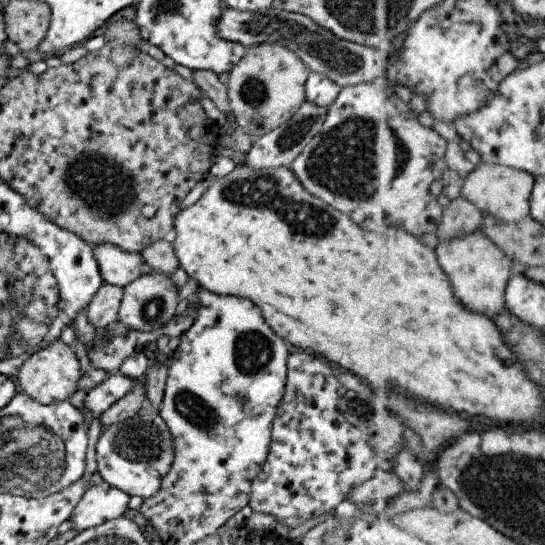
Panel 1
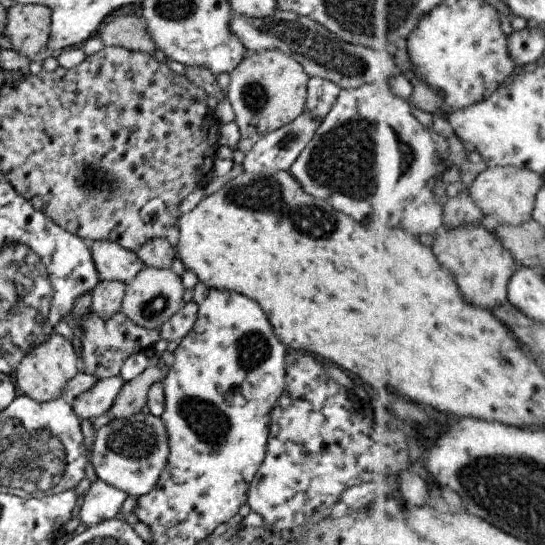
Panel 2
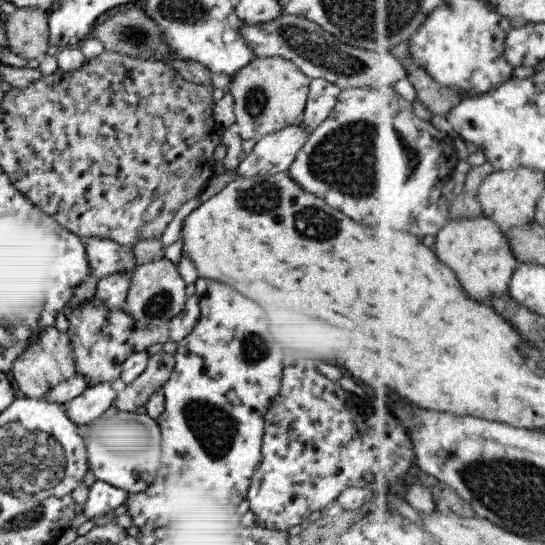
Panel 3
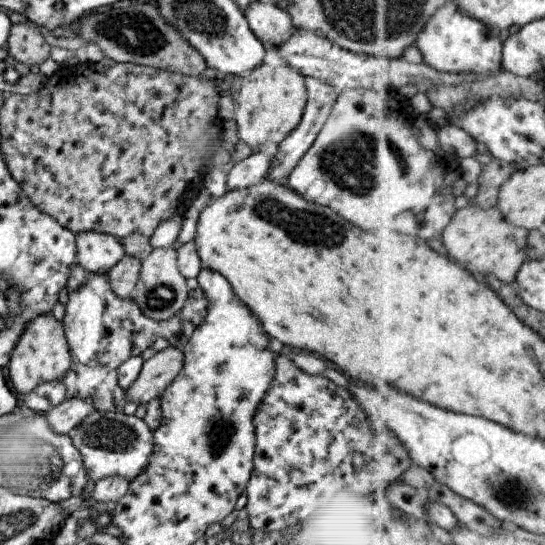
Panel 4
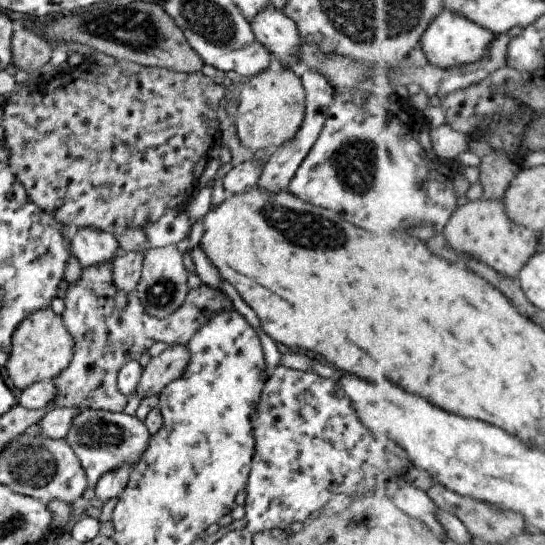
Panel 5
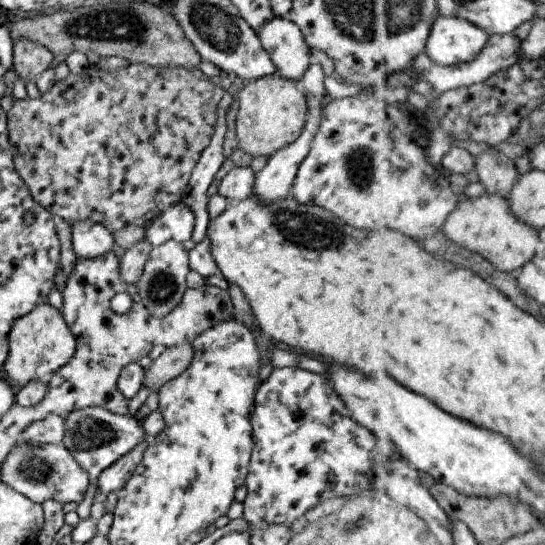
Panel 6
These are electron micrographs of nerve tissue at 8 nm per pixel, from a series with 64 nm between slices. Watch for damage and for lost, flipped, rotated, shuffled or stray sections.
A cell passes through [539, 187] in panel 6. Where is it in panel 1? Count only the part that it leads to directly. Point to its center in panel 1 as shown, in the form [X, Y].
[504, 192]

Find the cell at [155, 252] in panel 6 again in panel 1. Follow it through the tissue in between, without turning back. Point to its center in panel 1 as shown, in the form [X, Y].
[149, 302]

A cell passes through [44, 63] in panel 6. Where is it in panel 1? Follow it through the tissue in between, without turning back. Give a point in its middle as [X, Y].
[25, 23]

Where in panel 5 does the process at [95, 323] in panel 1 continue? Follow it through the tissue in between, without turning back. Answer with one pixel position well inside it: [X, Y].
[125, 270]

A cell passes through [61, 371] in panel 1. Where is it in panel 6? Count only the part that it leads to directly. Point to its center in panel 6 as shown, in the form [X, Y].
[40, 343]

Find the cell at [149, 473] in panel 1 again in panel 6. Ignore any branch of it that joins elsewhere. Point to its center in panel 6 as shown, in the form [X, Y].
[95, 438]

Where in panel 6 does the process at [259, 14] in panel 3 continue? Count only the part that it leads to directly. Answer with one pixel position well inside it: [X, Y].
[282, 40]

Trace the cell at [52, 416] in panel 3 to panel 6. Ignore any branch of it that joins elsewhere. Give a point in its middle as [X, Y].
[43, 473]

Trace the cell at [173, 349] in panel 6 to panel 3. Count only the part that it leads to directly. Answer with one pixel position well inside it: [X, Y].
[158, 370]

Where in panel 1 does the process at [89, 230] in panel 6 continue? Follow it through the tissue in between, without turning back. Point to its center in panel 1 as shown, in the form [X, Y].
[118, 268]

